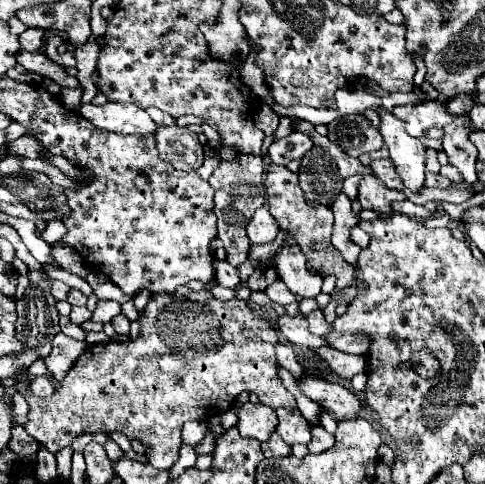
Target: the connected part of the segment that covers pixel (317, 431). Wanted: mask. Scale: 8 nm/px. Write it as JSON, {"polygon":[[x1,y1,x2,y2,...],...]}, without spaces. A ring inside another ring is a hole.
{"polygon":[[313,425,313,429,311,429,311,441,307,445,309,453,323,453,333,443,335,443,335,437,331,433,327,433,321,425]]}

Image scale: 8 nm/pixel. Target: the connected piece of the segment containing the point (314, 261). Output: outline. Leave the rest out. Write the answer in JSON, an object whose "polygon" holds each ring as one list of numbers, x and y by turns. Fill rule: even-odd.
{"polygon":[[269,165,267,167,265,189,267,189,269,211,277,219,279,229,285,231,285,241,295,239,301,253,307,259,307,269,315,271,321,279,327,279,333,275,337,279,333,295,343,295,345,289,349,289,355,283,357,269,355,269,355,265,345,261,343,255,331,243,331,235,335,231,331,209,327,205,317,203,317,201,307,201,305,191,299,185,297,173,291,173,287,167,281,167,281,165]]}

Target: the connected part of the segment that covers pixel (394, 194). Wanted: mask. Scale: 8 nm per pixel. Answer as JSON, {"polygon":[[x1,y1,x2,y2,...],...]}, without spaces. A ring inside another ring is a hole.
{"polygon":[[367,175,359,181,359,195,357,201,361,203,363,209,375,209,381,215,391,211,391,203,393,201,403,201,405,193,401,191,393,191,387,189,379,179,375,179,373,175]]}

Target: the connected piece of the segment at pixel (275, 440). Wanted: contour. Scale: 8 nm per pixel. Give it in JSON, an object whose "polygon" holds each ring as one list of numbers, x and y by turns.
{"polygon":[[274,432,267,443,261,444,265,458,286,457,292,454,292,447,287,445,277,432]]}

